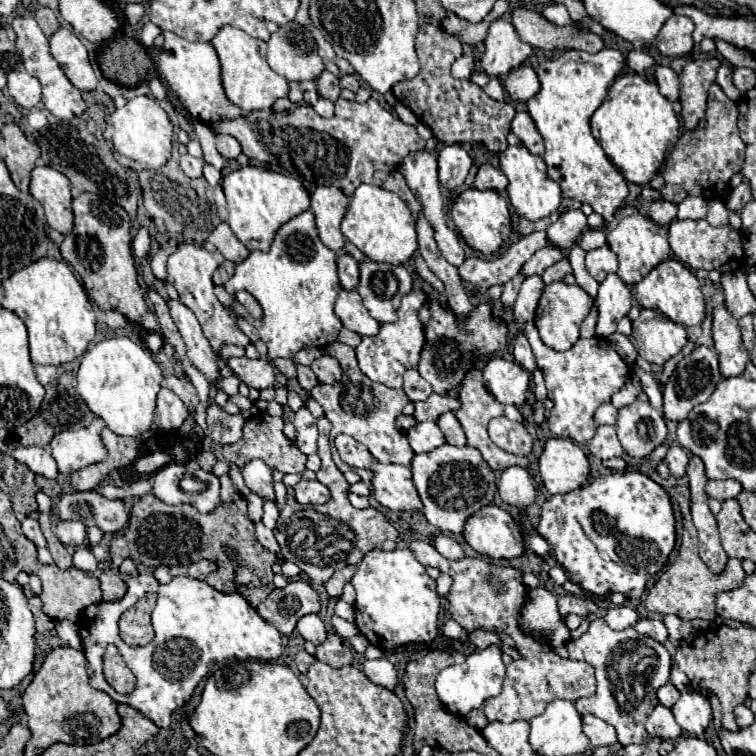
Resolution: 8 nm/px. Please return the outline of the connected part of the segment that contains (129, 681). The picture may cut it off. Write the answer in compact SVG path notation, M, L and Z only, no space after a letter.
M110 648L108 662L104 664L104 678L118 694L128 694L134 688L136 678L130 672L130 668L124 664L124 660L116 648Z

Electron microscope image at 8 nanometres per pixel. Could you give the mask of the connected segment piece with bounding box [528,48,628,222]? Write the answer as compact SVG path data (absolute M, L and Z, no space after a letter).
M604 48L596 54L566 50L562 56L538 66L542 88L528 100L528 114L546 142L542 158L548 166L548 176L560 184L564 198L576 198L590 204L606 222L626 200L628 184L620 170L610 162L600 142L592 136L590 118L604 102L608 88L620 74L622 66L624 56L612 48Z

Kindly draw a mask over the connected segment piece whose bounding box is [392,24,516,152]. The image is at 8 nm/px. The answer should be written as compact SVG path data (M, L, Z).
M424 24L416 36L416 52L420 58L422 70L416 78L400 82L392 88L394 96L408 106L422 124L426 124L432 134L442 144L464 144L480 142L492 152L504 152L508 146L506 136L510 132L510 122L516 110L506 102L500 104L492 100L478 84L470 80L456 80L450 74L450 66L456 58L462 56L462 44L456 36L444 32L440 26Z

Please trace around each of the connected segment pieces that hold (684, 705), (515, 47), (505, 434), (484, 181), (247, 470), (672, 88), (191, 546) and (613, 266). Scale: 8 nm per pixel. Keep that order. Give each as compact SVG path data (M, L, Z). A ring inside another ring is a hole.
M684 690L680 700L672 706L672 714L688 734L704 736L704 730L712 718L710 700L698 690Z
M498 18L492 22L488 36L484 40L484 54L480 66L490 78L508 74L512 68L518 68L532 52L532 46L522 42L516 28L508 18Z
M506 416L494 418L488 424L488 434L490 434L492 442L506 452L512 452L518 456L528 456L532 452L534 440L522 422L508 420Z
M482 164L478 168L474 186L478 190L498 190L498 192L502 192L508 186L508 178L504 176L504 172L500 172L498 168L494 168L492 164Z
M250 460L244 468L242 468L242 478L246 482L246 486L260 494L264 500L274 500L274 490L272 490L272 470L266 462L262 460Z
M658 66L656 68L656 82L660 86L660 92L668 98L668 100L678 100L680 96L680 82L678 82L678 76L672 68L668 66Z
M220 476L220 484L222 484L222 496L220 496L220 504L208 512L202 514L198 512L194 506L190 504L180 504L180 506L168 506L160 500L156 500L152 494L142 496L134 508L130 510L130 522L128 528L120 534L116 534L112 538L110 544L110 564L108 568L100 574L100 590L102 590L102 600L110 600L116 602L126 594L126 584L122 582L120 574L116 574L118 566L122 564L124 558L132 558L136 562L142 562L146 566L176 566L176 564L190 564L190 562L198 562L202 558L212 560L218 564L218 570L214 574L208 576L208 584L216 590L222 592L232 592L234 590L234 566L228 560L224 546L232 546L236 548L236 552L240 552L240 558L254 568L254 572L260 576L260 580L264 580L264 588L262 590L244 590L246 600L256 608L260 602L264 602L268 598L268 594L274 590L274 582L272 582L272 564L280 562L280 558L266 550L254 534L254 522L248 518L248 508L246 508L246 500L238 494L232 478Z
M608 246L594 248L586 254L586 270L596 282L602 282L610 272L618 270L618 258Z

